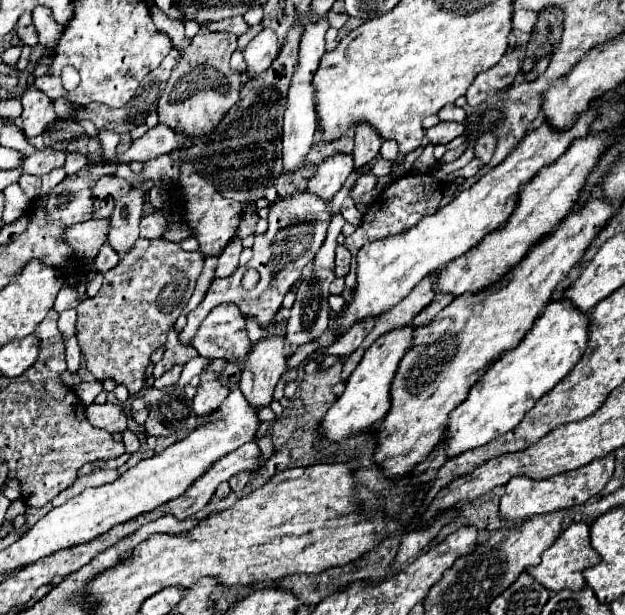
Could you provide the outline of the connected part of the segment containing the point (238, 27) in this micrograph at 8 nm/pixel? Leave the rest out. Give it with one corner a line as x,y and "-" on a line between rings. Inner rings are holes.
234,16
234,18
228,18
228,20
208,24
208,30
212,30
212,32
232,32
236,36
242,36
244,32
250,30
250,26
246,24
246,20
242,16

